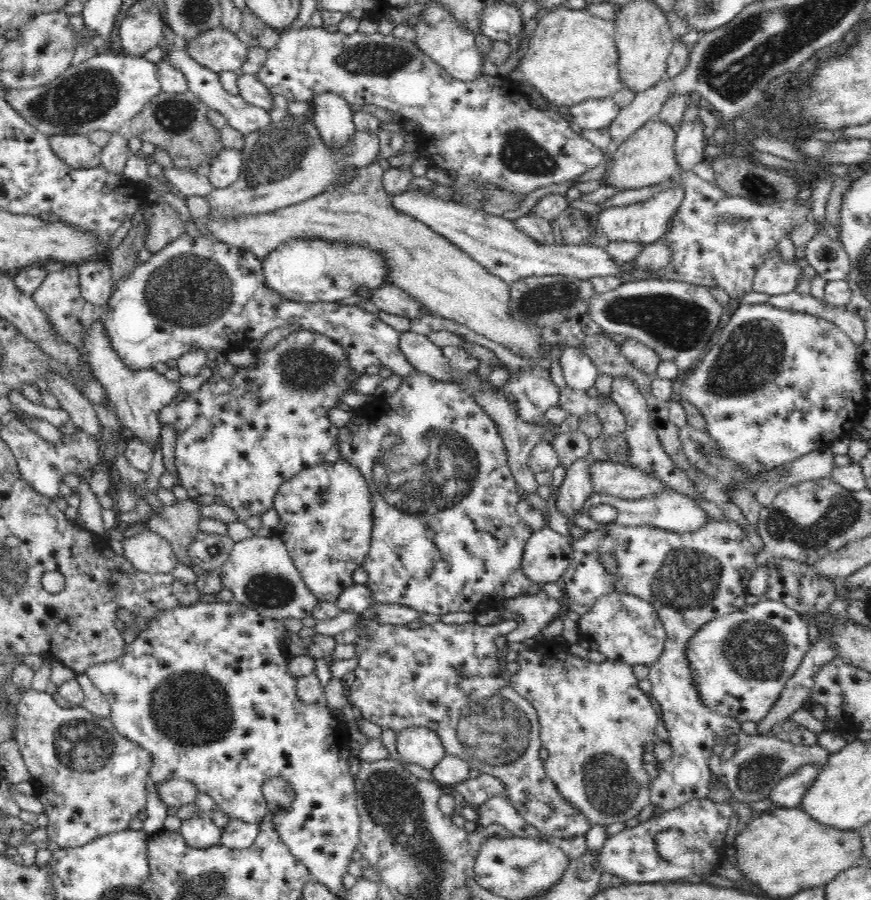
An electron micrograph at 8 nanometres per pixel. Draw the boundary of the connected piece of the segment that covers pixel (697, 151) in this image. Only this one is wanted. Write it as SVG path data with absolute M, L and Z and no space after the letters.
M696 117L677 131L675 154L680 171L694 169L698 163L708 160L705 128L700 117Z

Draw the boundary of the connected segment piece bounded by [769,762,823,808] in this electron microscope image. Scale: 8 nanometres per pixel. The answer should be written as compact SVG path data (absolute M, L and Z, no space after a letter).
M813 762L798 766L792 774L777 784L769 799L778 807L800 807L805 792L820 774L822 766L823 764L814 764Z

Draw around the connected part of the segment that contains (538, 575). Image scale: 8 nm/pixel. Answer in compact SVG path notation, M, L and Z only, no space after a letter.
M546 526L534 531L523 554L524 575L534 583L561 582L573 563L572 541Z

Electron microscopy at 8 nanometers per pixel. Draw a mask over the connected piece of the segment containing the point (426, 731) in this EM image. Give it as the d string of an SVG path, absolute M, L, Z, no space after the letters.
M424 726L404 728L396 733L395 748L404 763L418 764L430 771L446 755L438 733Z

